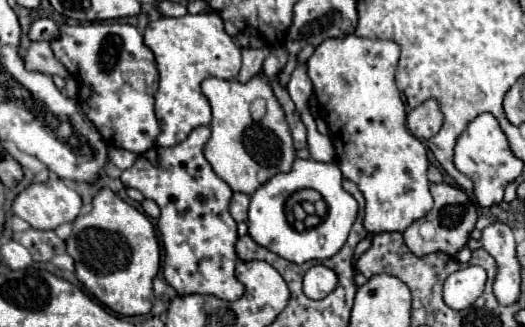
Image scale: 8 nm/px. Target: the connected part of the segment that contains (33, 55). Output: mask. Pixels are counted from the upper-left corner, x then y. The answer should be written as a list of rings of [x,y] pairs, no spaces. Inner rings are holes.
[[[48,41],[32,43],[24,55],[24,63],[28,71],[38,71],[44,75],[60,75],[64,79],[70,77],[70,71],[66,71],[66,67],[62,67],[62,63],[58,63],[58,59],[54,57]]]

